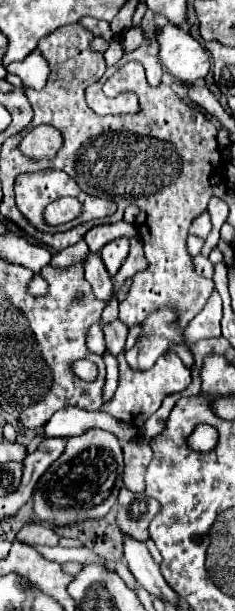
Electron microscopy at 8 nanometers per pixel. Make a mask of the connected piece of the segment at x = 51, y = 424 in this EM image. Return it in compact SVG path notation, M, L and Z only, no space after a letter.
M64 407L56 411L50 421L44 425L46 437L74 437L90 429L102 429L116 435L120 441L132 441L138 435L138 429L122 421L114 421L106 413L90 413L78 407Z

